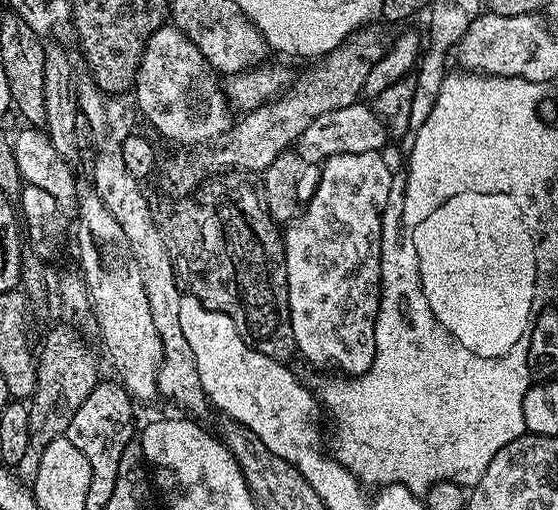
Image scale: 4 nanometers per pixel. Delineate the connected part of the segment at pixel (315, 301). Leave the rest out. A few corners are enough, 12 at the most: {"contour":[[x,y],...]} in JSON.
{"contour":[[377,151],[333,155],[285,228],[297,354],[346,377],[376,353]]}

